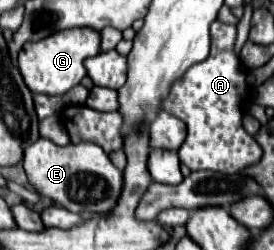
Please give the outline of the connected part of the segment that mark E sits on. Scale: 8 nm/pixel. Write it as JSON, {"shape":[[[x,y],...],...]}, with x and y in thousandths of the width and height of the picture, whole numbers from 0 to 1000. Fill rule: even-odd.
{"shape":[[[142,556],[91,596],[84,668],[106,732],[142,780],[259,836],[266,852],[391,852],[434,796],[449,748],[449,692],[398,644],[383,604],[347,572],[288,572],[215,588],[179,556]]]}

